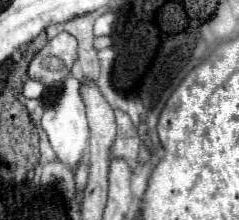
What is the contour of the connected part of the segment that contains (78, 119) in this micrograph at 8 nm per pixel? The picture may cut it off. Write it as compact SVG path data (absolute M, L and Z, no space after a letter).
M69 77L63 85L63 93L61 97L55 101L53 107L49 107L41 119L41 125L49 137L51 149L55 151L57 159L61 163L65 163L67 169L75 171L83 159L83 151L87 147L87 119L85 119L85 105L81 101L81 93L79 93L81 81L75 77Z

